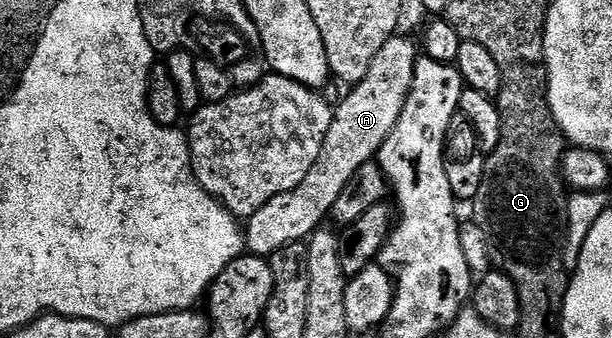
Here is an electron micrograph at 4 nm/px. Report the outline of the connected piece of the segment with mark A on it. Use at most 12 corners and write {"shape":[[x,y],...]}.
{"shape":[[402,33],[334,107],[316,165],[244,227],[249,254],[309,240],[396,129],[420,58]]}

